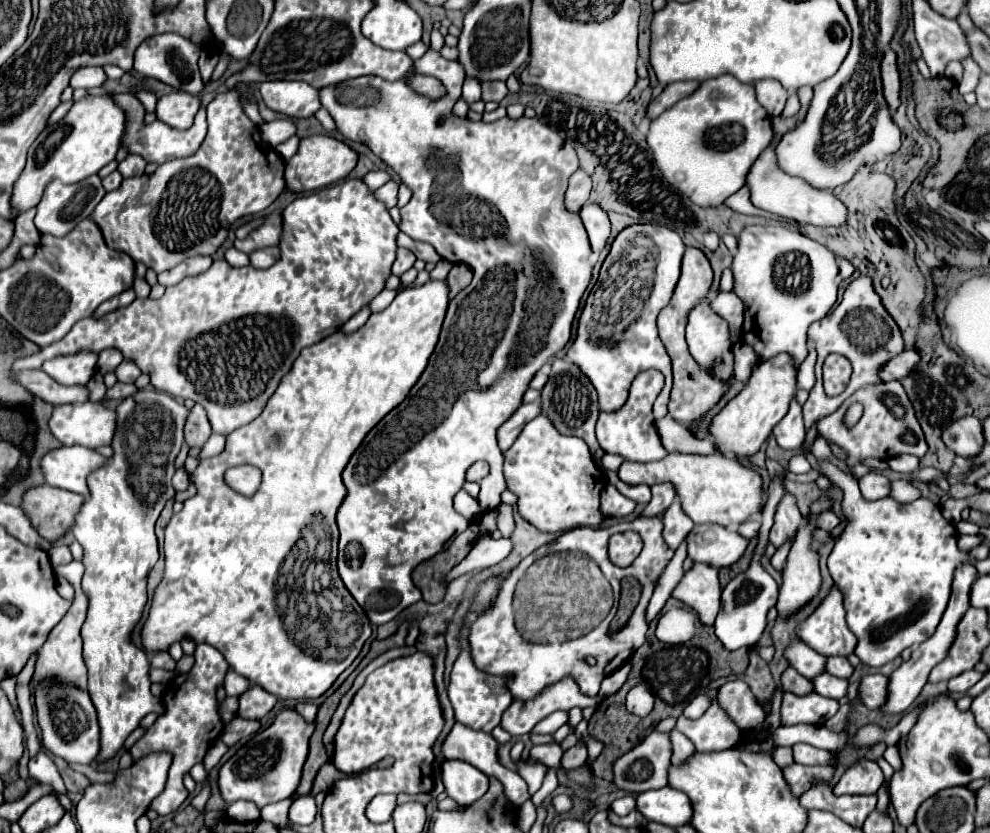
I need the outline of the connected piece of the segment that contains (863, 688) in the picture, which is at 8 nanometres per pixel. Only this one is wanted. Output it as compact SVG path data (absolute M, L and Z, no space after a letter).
M863 675L857 687L859 701L869 709L879 709L881 701L885 701L885 683L889 677L885 675Z

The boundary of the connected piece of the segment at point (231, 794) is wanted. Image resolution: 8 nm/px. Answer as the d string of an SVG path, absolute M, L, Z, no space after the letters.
M283 709L271 727L253 735L219 771L219 789L227 803L245 799L257 807L291 797L301 781L301 769L309 753L309 737L315 723L307 723L295 709Z

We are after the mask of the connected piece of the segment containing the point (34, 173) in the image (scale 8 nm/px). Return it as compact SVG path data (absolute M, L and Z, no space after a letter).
M113 93L87 95L79 101L73 101L67 115L57 125L45 127L35 139L35 143L29 147L27 165L13 187L11 207L17 207L19 211L35 207L45 187L53 179L61 179L63 183L77 183L89 175L95 175L101 167L115 159L121 137L125 135L125 127L127 115L115 103Z

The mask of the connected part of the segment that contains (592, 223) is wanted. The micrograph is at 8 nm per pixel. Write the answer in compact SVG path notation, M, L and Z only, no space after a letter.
M587 203L581 209L581 219L583 219L583 225L589 233L593 251L603 251L607 245L607 239L611 237L611 221L609 221L607 213L599 205Z

